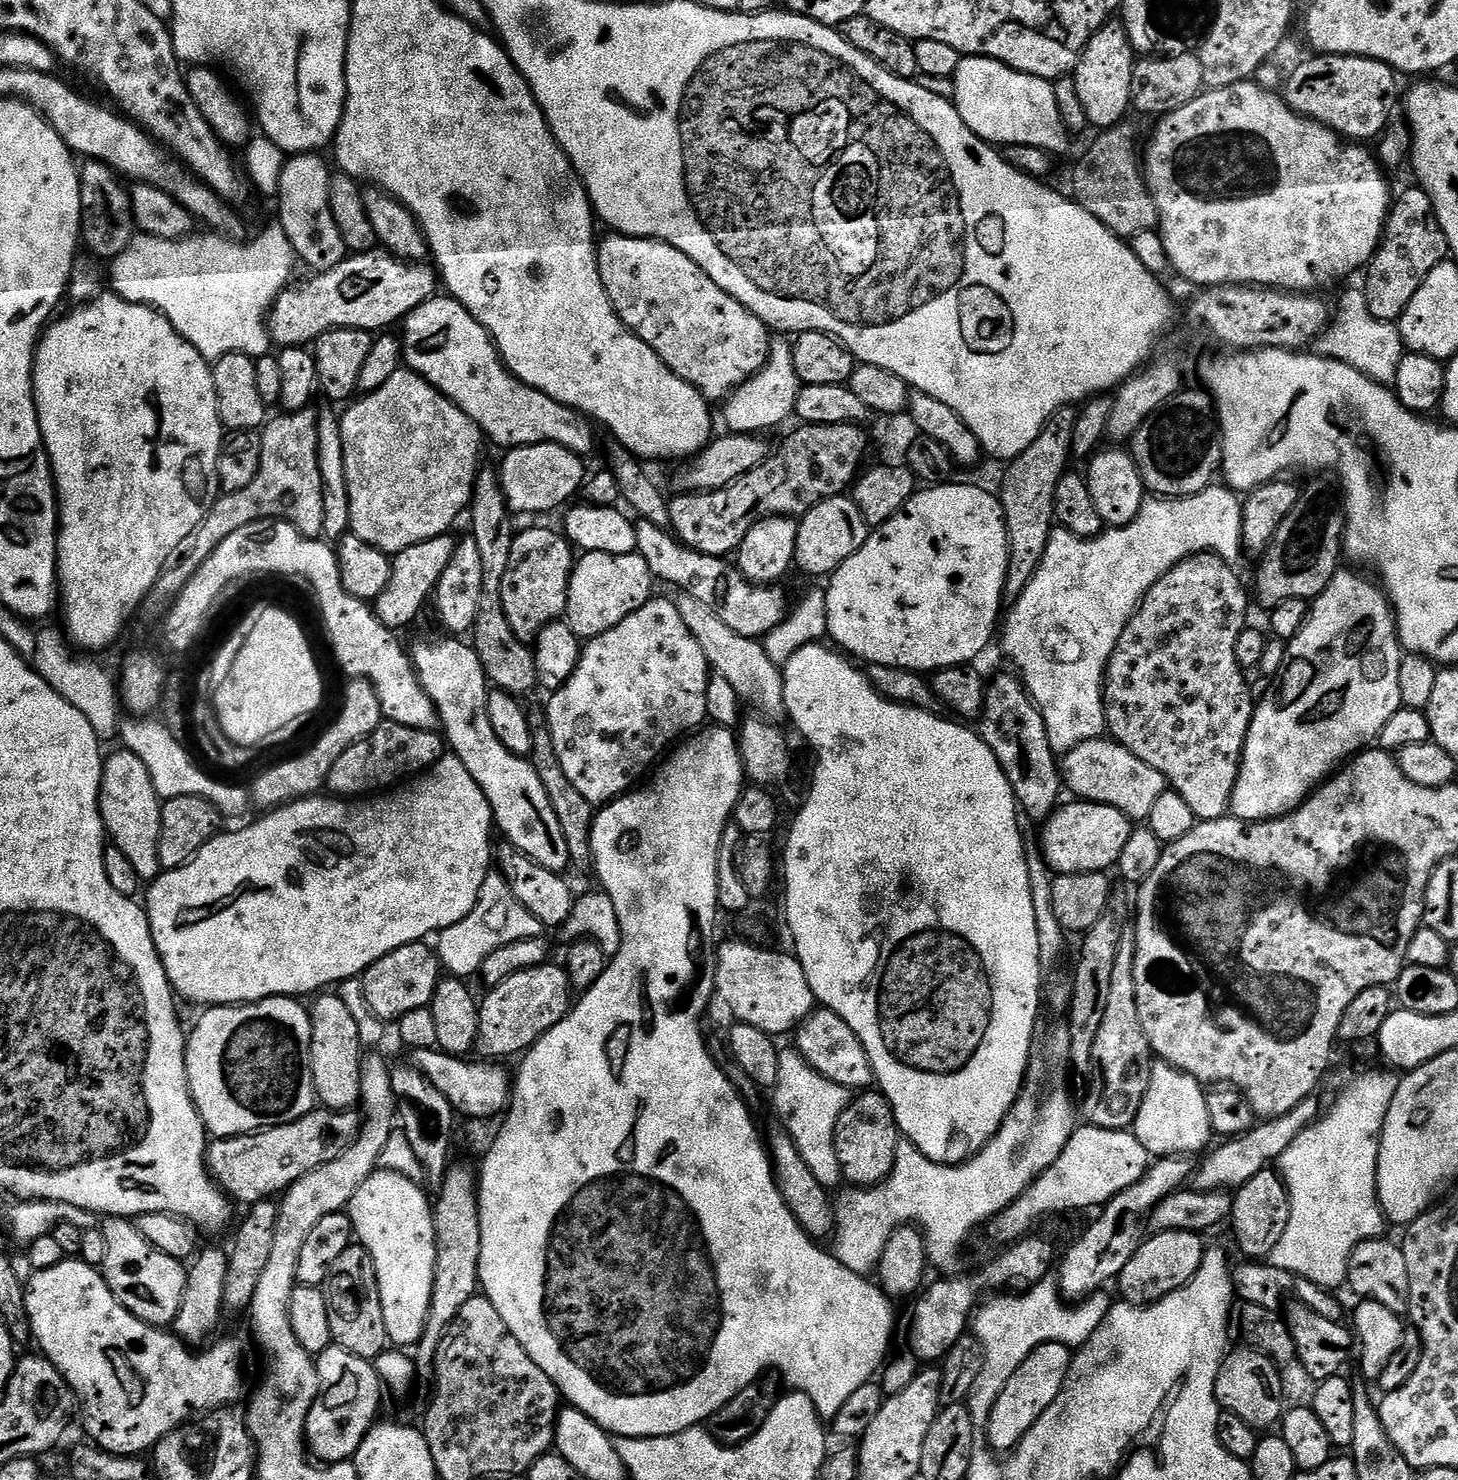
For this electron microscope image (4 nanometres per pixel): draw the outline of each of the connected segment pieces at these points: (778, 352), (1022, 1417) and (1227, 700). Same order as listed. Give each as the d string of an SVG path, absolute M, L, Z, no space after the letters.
M777 335L772 341L768 361L763 370L742 386L735 388L732 395L723 401L724 424L729 433L764 434L767 428L776 428L783 420L793 419L802 385L798 370L794 370L792 345L793 341L787 335Z
M1046 1342L1032 1351L1026 1362L1018 1366L1018 1370L1014 1370L1010 1382L1006 1382L1002 1394L998 1394L986 1425L989 1440L987 1443L997 1453L1011 1453L1030 1430L1030 1426L1034 1426L1040 1415L1056 1401L1058 1394L1064 1389L1073 1355L1073 1349L1067 1344Z
M1199 552L1193 556L1187 556L1182 562L1178 562L1144 596L1135 614L1130 618L1126 630L1122 630L1122 638L1118 638L1118 646L1114 646L1114 654L1108 660L1108 668L1104 672L1104 719L1107 731L1111 739L1121 744L1134 758L1142 758L1146 766L1154 766L1158 774L1162 774L1170 785L1171 791L1177 792L1182 798L1186 798L1186 806L1194 810L1197 821L1223 820L1229 815L1232 806L1234 786L1240 777L1240 761L1244 758L1244 743L1250 730L1250 722L1254 711L1254 696L1248 689L1248 680L1245 669L1241 668L1238 657L1235 654L1235 646L1238 636L1249 623L1248 600L1250 604L1250 592L1244 589L1240 581L1237 569L1217 556L1214 552Z

